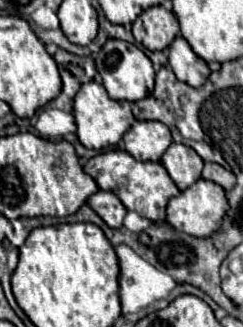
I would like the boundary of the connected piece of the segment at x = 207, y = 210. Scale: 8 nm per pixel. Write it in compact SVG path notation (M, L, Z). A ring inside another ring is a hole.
M198 179L192 187L172 197L166 209L166 221L192 237L210 237L218 233L226 215L226 191L206 179Z

